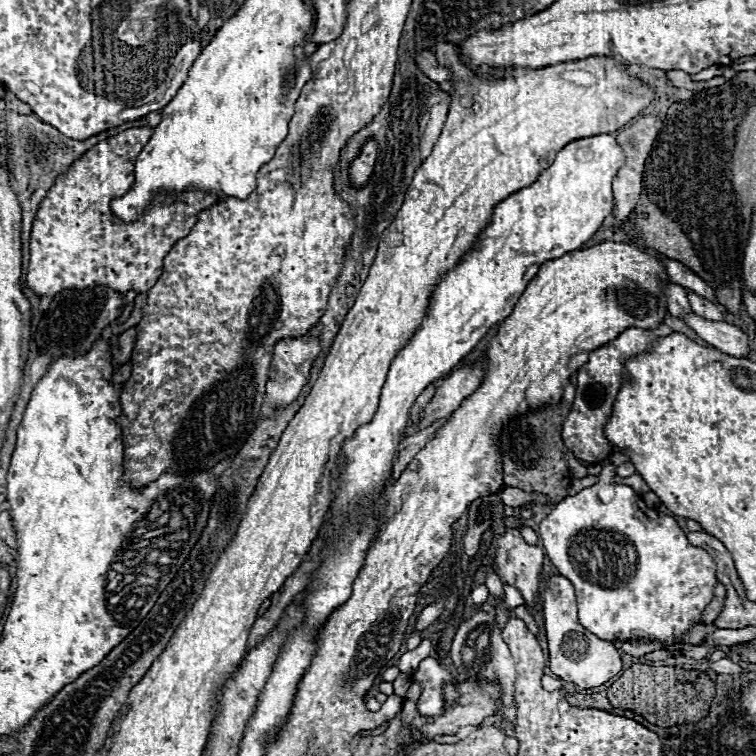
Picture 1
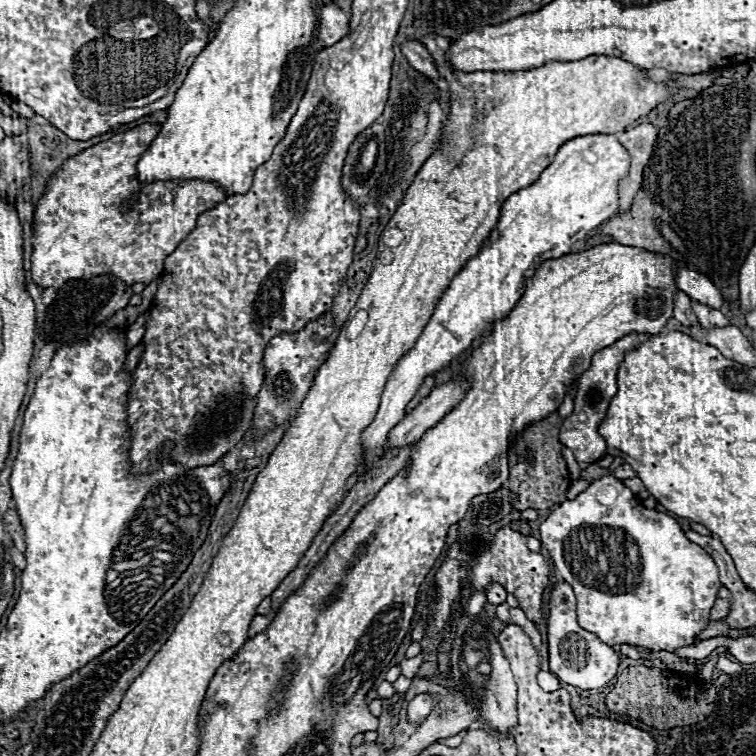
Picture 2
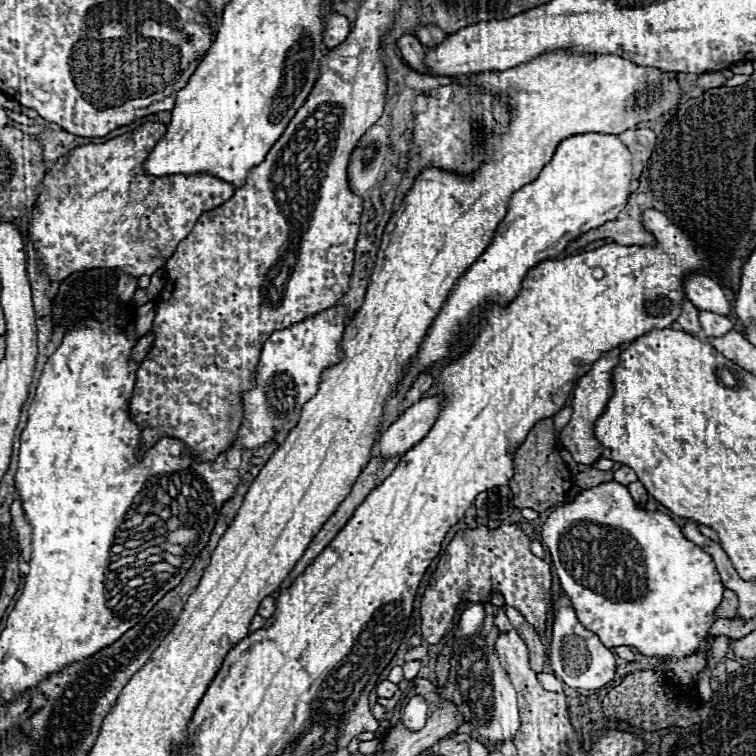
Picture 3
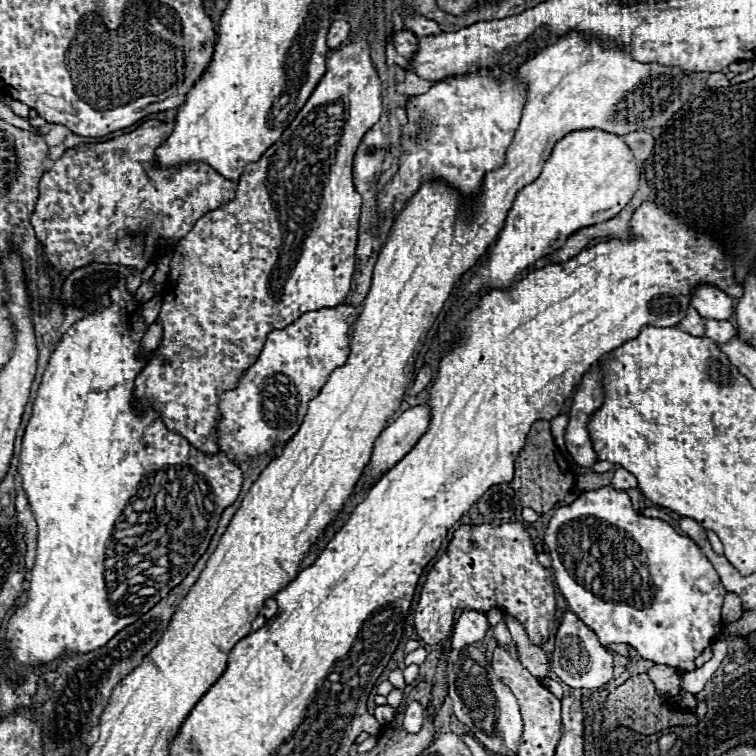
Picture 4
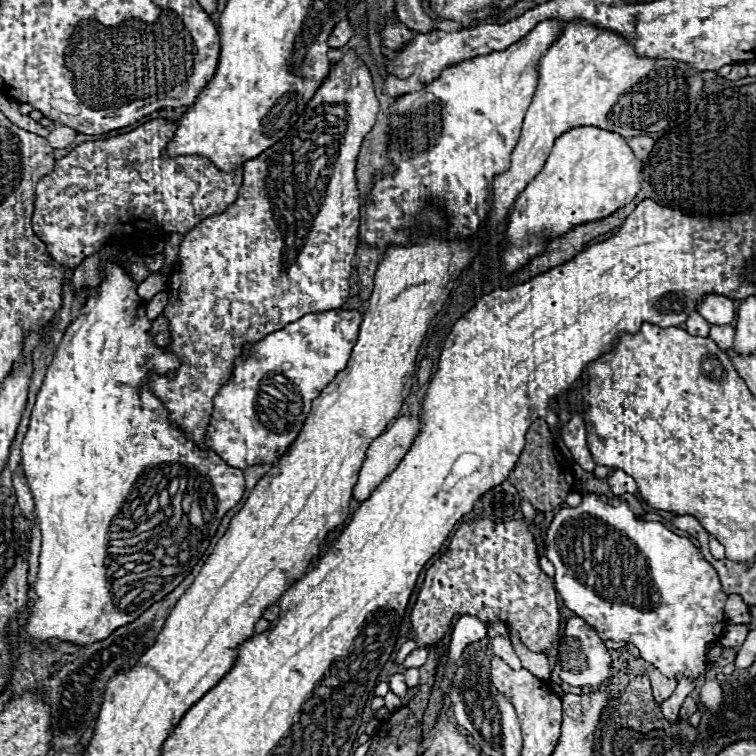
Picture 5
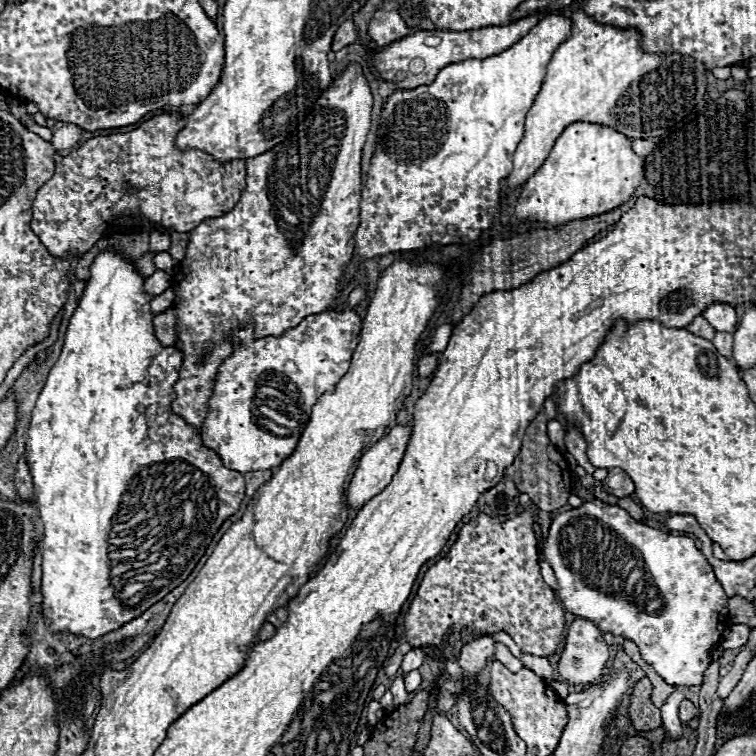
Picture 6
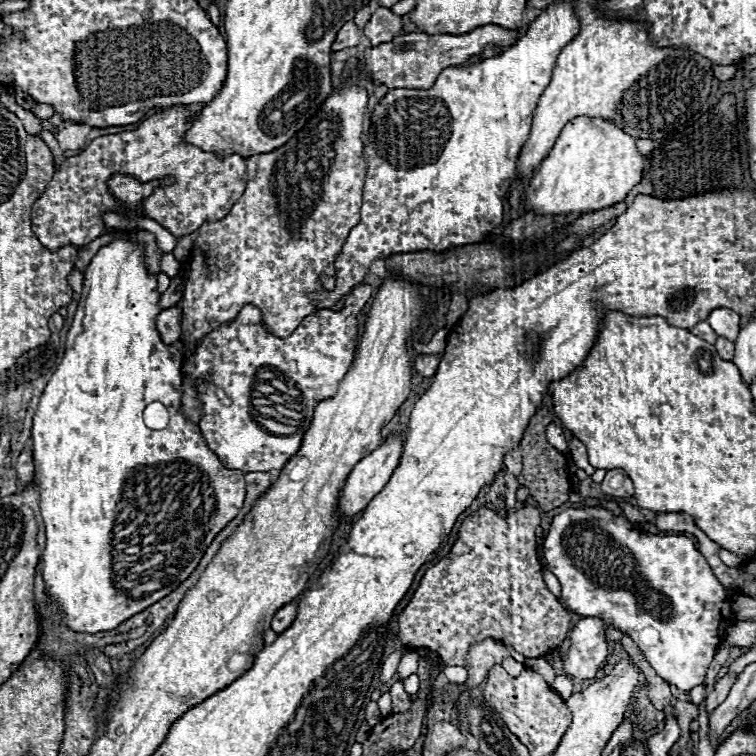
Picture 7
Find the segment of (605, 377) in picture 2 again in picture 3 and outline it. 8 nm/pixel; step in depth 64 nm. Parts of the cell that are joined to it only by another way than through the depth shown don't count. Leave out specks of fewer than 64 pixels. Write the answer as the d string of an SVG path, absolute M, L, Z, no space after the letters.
M618 346L618 348L610 350L610 352L606 352L604 356L600 356L600 358L594 362L592 370L578 380L578 386L576 386L576 390L574 390L574 398L572 398L572 402L570 402L570 406L572 406L572 418L570 418L570 422L562 428L560 438L562 438L562 444L566 446L566 450L572 454L572 458L574 458L578 464L590 466L590 464L594 464L594 462L600 458L600 454L602 454L602 446L600 446L598 440L594 438L592 424L594 424L596 418L604 412L606 402L608 402L608 398L612 396L610 372L612 372L612 368L618 364L618 354L620 354L622 348L624 348L624 346Z

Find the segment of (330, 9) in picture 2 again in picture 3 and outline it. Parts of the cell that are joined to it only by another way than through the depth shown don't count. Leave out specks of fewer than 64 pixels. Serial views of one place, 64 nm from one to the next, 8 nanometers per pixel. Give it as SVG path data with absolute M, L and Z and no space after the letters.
M330 14L326 18L326 28L324 28L324 44L328 48L334 48L338 44L342 44L342 40L346 40L346 36L350 34L350 24L344 16L340 14Z

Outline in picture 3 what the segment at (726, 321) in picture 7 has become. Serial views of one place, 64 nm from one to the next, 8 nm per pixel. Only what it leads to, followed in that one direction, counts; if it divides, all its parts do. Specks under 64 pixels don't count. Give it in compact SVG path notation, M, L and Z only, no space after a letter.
M690 276L684 284L688 300L704 312L714 312L718 316L726 316L730 312L730 300L718 282L708 276Z

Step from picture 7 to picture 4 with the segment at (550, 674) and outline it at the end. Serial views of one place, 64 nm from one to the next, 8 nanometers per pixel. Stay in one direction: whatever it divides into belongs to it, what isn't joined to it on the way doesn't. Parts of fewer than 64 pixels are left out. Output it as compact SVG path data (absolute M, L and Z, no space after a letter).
M505 614L504 624L508 626L508 630L510 630L510 634L512 634L512 640L514 640L516 648L518 648L522 666L524 666L532 676L536 676L536 678L546 678L546 676L548 676L548 670L550 670L548 654L546 654L540 646L534 646L534 644L528 642L524 628L522 628L510 614Z

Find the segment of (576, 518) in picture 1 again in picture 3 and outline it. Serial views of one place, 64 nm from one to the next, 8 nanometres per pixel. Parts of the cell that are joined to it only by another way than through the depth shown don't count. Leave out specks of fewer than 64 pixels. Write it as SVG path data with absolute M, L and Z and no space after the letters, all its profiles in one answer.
M606 482L582 490L572 502L548 516L542 542L552 556L562 590L570 596L578 620L598 634L604 646L632 646L644 656L682 660L692 656L710 636L710 626L718 620L714 612L726 590L712 558L686 540L670 516L638 510L626 486Z

